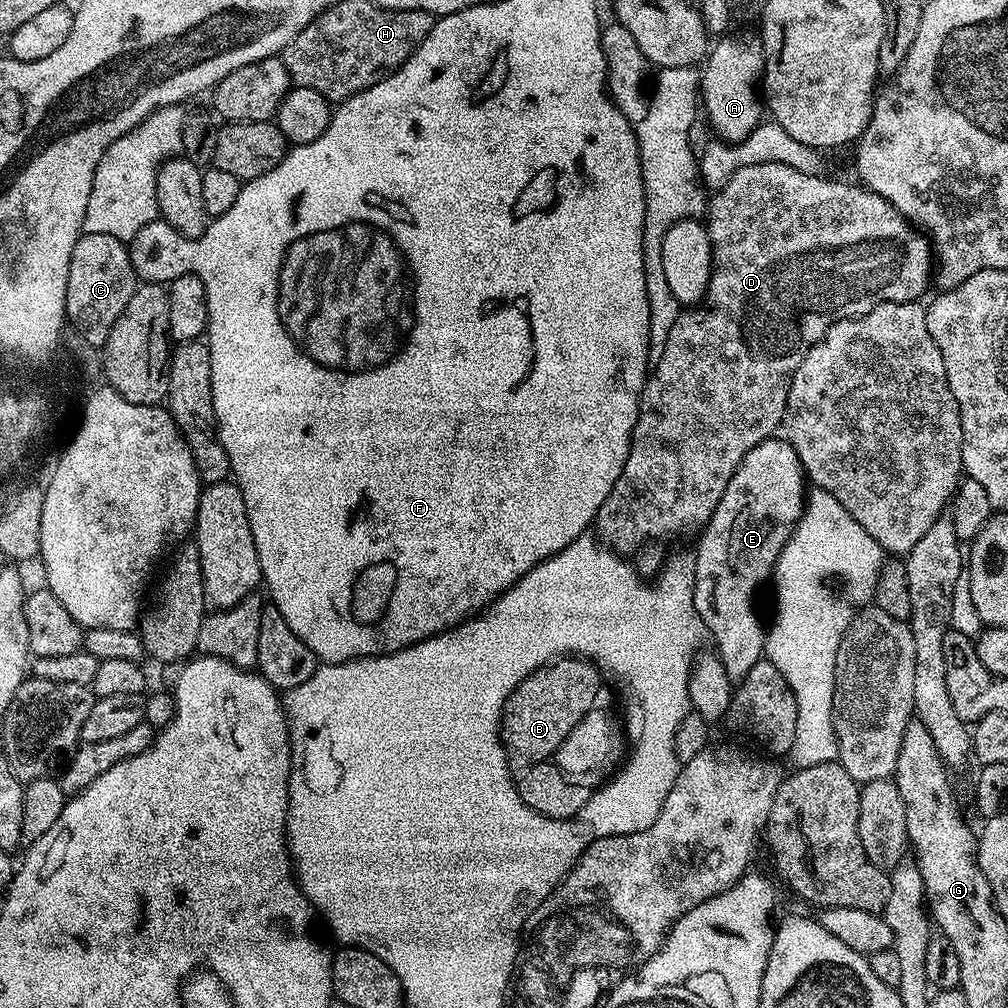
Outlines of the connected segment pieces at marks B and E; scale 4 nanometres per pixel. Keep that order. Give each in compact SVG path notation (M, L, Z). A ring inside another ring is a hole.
M564 662L532 676L516 694L510 696L508 702L502 703L506 748L510 750L512 768L518 778L524 774L524 766L540 760L560 742L572 722L576 722L576 718L588 708L596 690L600 690L600 686L594 672L594 662L590 662L590 668L584 664Z
M784 438L764 440L734 470L714 514L708 519L699 533L694 555L694 588L692 604L695 615L699 616L707 635L712 636L714 651L720 657L722 666L726 666L726 674L734 682L742 681L750 669L762 659L766 652L766 624L760 621L760 612L756 609L756 595L764 583L769 583L780 551L786 546L796 529L800 515L804 512L806 499L806 477L804 467L800 465L794 446Z

